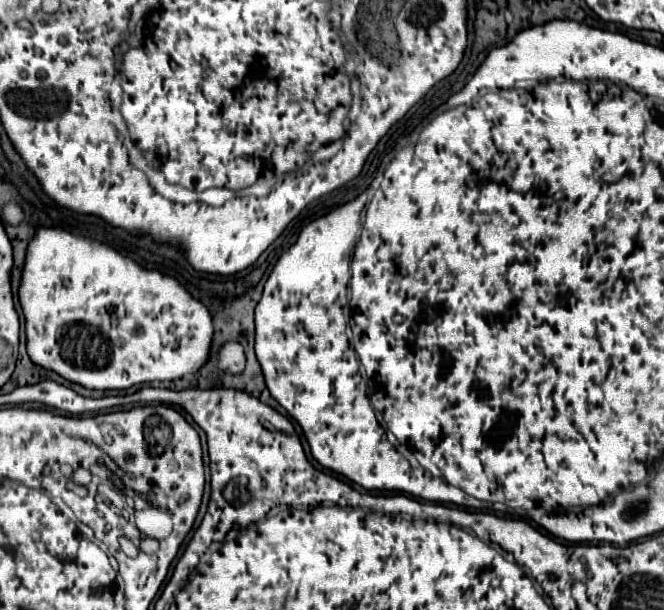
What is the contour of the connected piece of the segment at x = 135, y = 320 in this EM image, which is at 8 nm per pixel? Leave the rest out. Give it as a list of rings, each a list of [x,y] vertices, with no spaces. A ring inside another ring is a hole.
[[[39,226],[35,230],[33,240],[27,246],[25,264],[23,264],[23,270],[21,270],[19,304],[21,304],[23,314],[25,314],[27,354],[29,354],[31,362],[45,368],[45,370],[53,370],[61,378],[65,378],[65,380],[69,380],[73,384],[79,384],[79,386],[83,386],[87,390],[125,390],[125,388],[131,388],[135,384],[153,382],[153,380],[159,380],[159,382],[179,380],[179,378],[183,378],[187,374],[197,374],[209,360],[211,342],[213,342],[213,318],[211,318],[211,312],[177,278],[165,276],[159,270],[143,268],[135,260],[131,260],[131,258],[123,256],[121,252],[117,252],[113,246],[107,246],[107,244],[101,244],[97,240],[77,236],[77,234],[69,234],[69,230],[65,230],[61,226],[57,226],[57,228]]]

